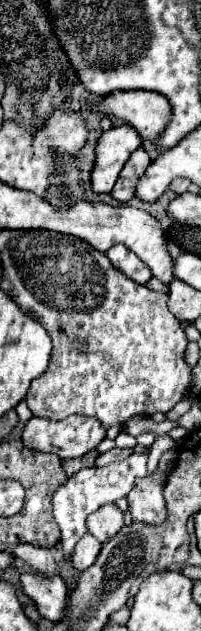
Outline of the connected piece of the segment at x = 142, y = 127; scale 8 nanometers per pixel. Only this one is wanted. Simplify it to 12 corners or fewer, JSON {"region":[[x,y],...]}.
{"region":[[115,90],[87,108],[125,120],[149,142],[169,102],[149,90]]}

